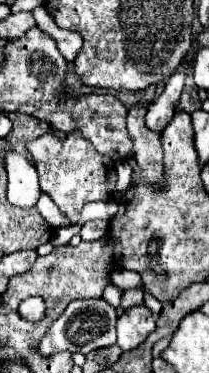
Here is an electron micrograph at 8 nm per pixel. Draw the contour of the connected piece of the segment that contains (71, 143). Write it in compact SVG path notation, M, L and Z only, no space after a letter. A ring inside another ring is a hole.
M49 131L47 135L29 141L27 151L35 159L43 193L47 193L73 223L79 221L79 213L85 203L109 201L113 197L117 181L115 163L109 157L97 153L91 141L83 139L79 131L67 135L65 141L61 141L53 131Z

